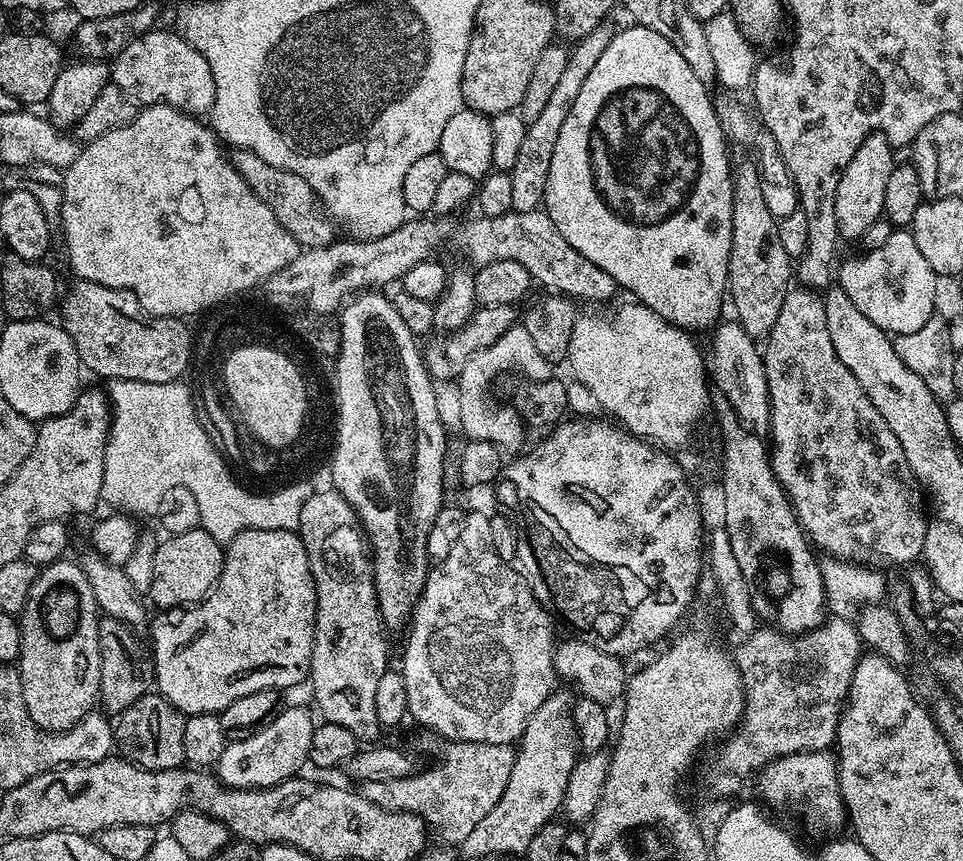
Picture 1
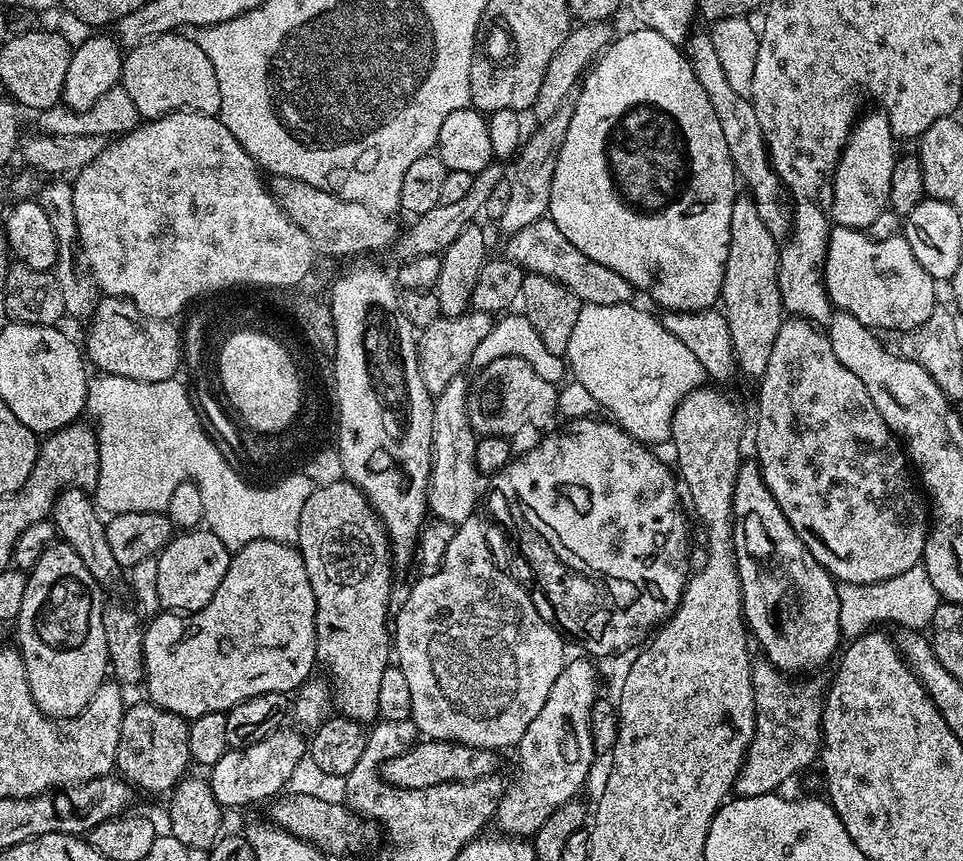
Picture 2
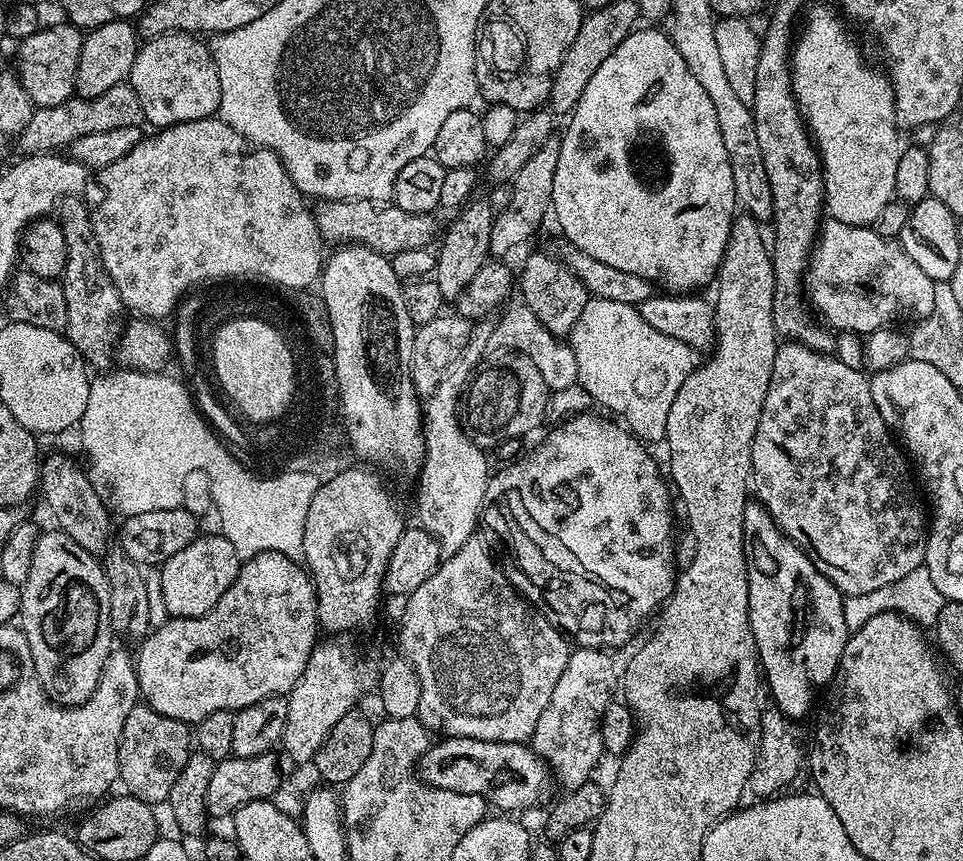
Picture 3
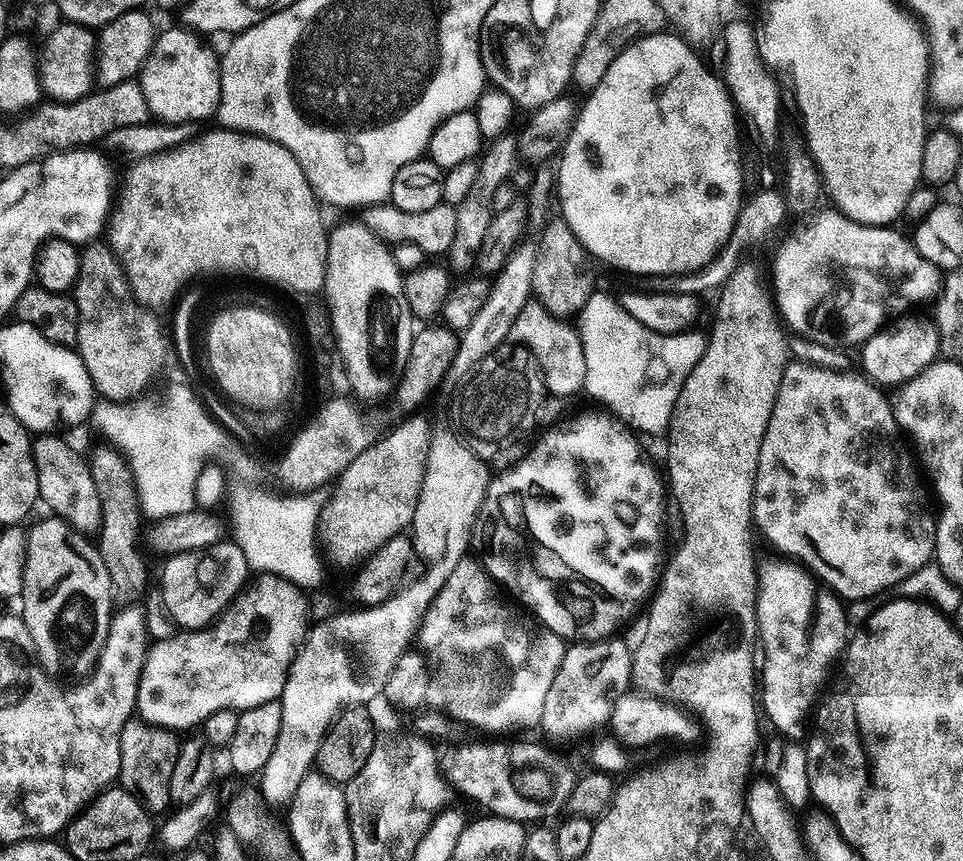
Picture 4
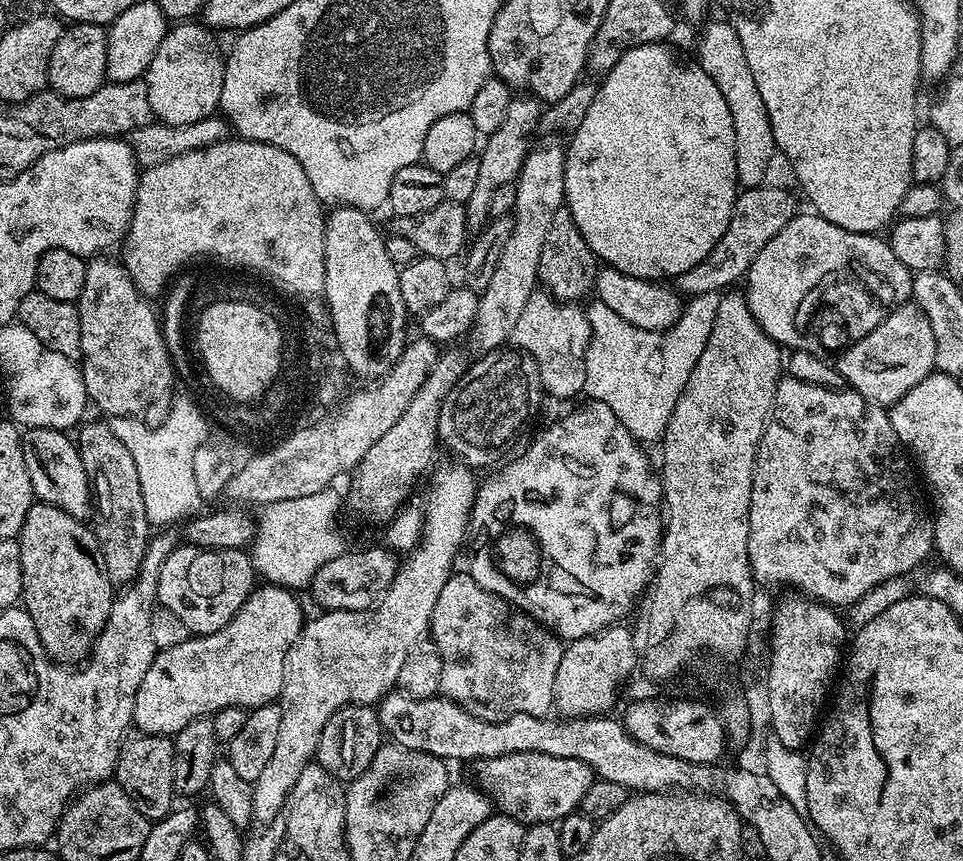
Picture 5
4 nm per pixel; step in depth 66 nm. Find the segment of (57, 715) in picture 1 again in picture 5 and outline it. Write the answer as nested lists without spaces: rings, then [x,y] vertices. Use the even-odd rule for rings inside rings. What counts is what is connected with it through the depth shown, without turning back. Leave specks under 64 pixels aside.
[[[36,502],[26,514],[18,539],[24,587],[22,607],[34,622],[40,645],[44,647],[49,660],[61,666],[79,665],[88,659],[93,644],[104,631],[104,624],[108,621],[114,599],[114,586],[104,573],[104,561],[100,559],[96,533],[85,521],[75,520],[70,514],[55,508],[53,504]]]

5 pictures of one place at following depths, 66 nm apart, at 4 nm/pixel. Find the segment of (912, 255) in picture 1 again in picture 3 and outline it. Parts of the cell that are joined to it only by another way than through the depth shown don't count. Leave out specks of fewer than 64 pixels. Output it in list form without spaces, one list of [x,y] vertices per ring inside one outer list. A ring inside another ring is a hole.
[[[831,218],[823,221],[806,277],[806,296],[811,307],[815,311],[817,308],[824,315],[825,322],[836,328],[837,333],[867,334],[889,327],[899,316],[929,316],[936,308],[934,282],[921,270],[918,262],[914,262],[914,258],[910,258],[910,254],[906,254],[895,239],[887,240],[886,237],[879,236],[875,227],[866,226],[864,231],[856,232],[858,226],[849,224],[844,228],[845,224],[846,222],[838,222]]]

